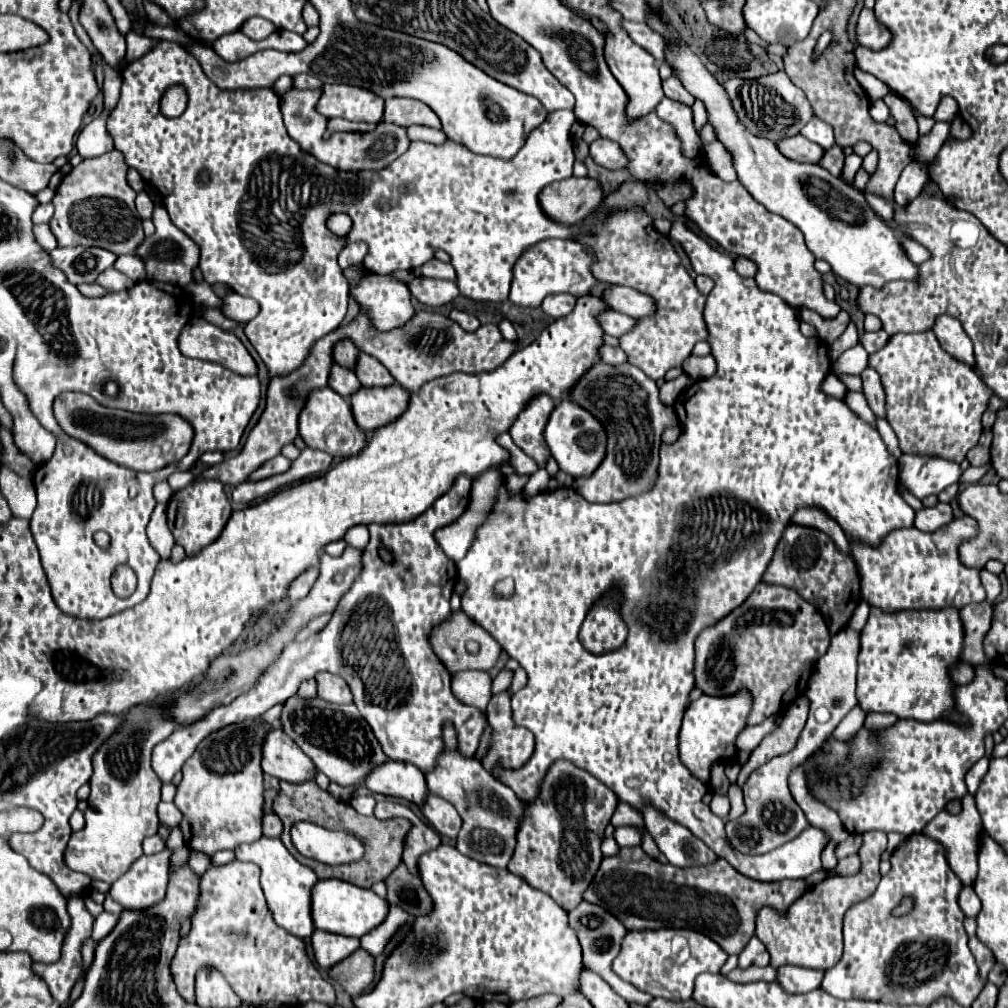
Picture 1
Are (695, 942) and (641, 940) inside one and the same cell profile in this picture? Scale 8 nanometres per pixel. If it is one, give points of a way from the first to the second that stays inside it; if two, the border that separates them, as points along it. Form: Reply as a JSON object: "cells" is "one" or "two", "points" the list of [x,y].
{"cells":"one","points":[[686,933],[663,935],[642,948]]}

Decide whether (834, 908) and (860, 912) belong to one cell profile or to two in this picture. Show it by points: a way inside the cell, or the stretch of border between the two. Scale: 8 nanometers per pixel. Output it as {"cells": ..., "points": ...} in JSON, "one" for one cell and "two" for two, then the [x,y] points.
{"cells":"two","points":[[825,970],[831,969],[841,960],[844,949],[842,924],[845,913],[855,903],[871,898],[871,895],[877,890],[882,876]]}

